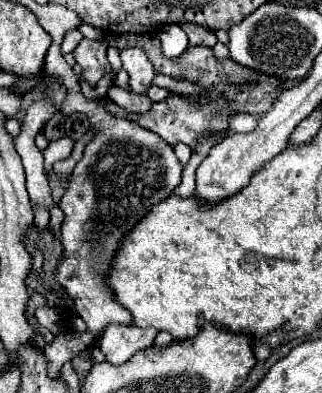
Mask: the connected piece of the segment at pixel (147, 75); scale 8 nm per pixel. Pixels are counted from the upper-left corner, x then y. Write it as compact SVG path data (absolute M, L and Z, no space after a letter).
M125 48L121 50L123 70L129 74L129 90L133 94L147 94L155 70L141 48Z

